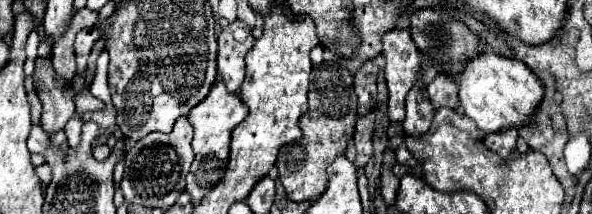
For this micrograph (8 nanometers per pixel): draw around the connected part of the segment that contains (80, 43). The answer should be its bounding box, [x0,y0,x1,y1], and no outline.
[74,28,102,73]

